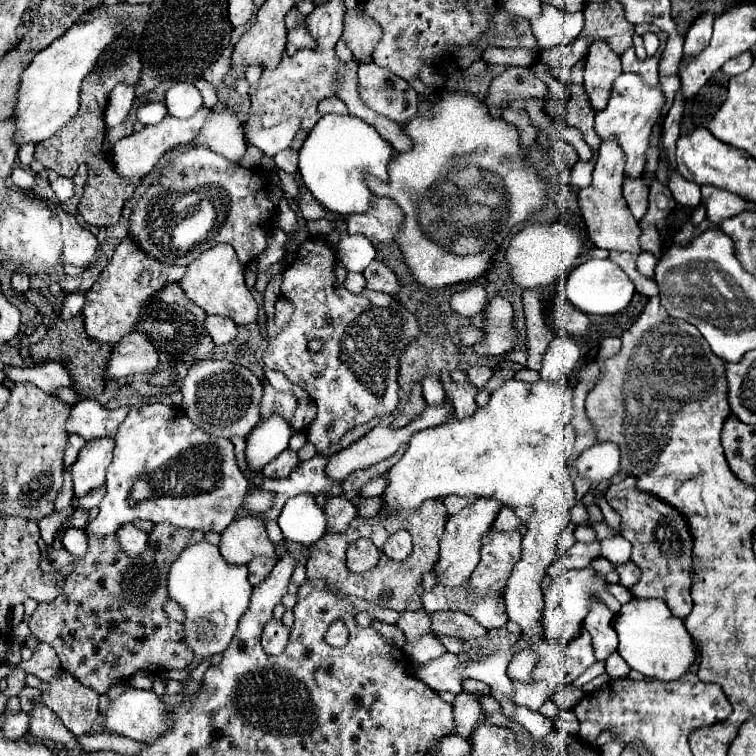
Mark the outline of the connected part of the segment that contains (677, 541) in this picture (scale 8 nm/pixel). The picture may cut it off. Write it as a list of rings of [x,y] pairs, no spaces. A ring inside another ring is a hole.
[[[626,477],[618,485],[610,485],[606,501],[620,515],[620,535],[632,543],[632,561],[642,569],[642,579],[632,587],[632,595],[640,599],[660,597],[668,603],[676,617],[688,617],[692,611],[690,599],[690,571],[692,571],[692,537],[686,519],[664,501],[644,493],[636,487],[634,477]],[[670,567],[670,599],[666,587],[666,575]]]

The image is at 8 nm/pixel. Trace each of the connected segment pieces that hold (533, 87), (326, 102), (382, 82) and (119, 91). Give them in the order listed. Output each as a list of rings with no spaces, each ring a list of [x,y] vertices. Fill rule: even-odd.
[[[508,67],[504,73],[494,77],[488,89],[488,97],[484,99],[484,107],[488,111],[496,111],[510,101],[528,97],[540,99],[544,95],[546,85],[534,75],[534,71],[528,71],[526,67]]]
[[[328,97],[328,99],[322,99],[322,101],[320,101],[320,105],[318,105],[318,113],[320,113],[320,115],[326,115],[326,113],[346,115],[348,109],[346,109],[344,101],[340,101],[338,97]]]
[[[374,63],[370,69],[358,69],[358,95],[376,113],[406,125],[418,109],[416,91],[400,77],[390,77],[388,69],[380,69]]]
[[[116,85],[116,89],[110,93],[110,101],[106,107],[106,117],[104,117],[108,127],[114,127],[118,125],[118,121],[126,119],[134,103],[134,91],[136,91],[136,85]]]

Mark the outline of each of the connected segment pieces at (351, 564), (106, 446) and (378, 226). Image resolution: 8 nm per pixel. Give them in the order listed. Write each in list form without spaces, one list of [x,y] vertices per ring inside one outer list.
[[[370,539],[354,541],[346,551],[346,567],[352,573],[364,573],[376,567],[376,563],[378,563],[378,549],[372,545]]]
[[[102,437],[96,441],[88,441],[80,451],[78,461],[72,465],[72,481],[74,481],[74,497],[80,499],[92,489],[104,485],[106,467],[112,461],[114,439]]]
[[[376,197],[374,205],[366,213],[346,217],[348,233],[366,235],[374,245],[394,241],[402,221],[404,221],[402,209],[388,197]]]

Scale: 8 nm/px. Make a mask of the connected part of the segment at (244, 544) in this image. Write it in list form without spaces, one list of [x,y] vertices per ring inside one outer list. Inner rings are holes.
[[[248,515],[234,519],[224,529],[220,553],[232,565],[246,565],[258,555],[276,557],[276,547],[266,535],[264,519]]]

